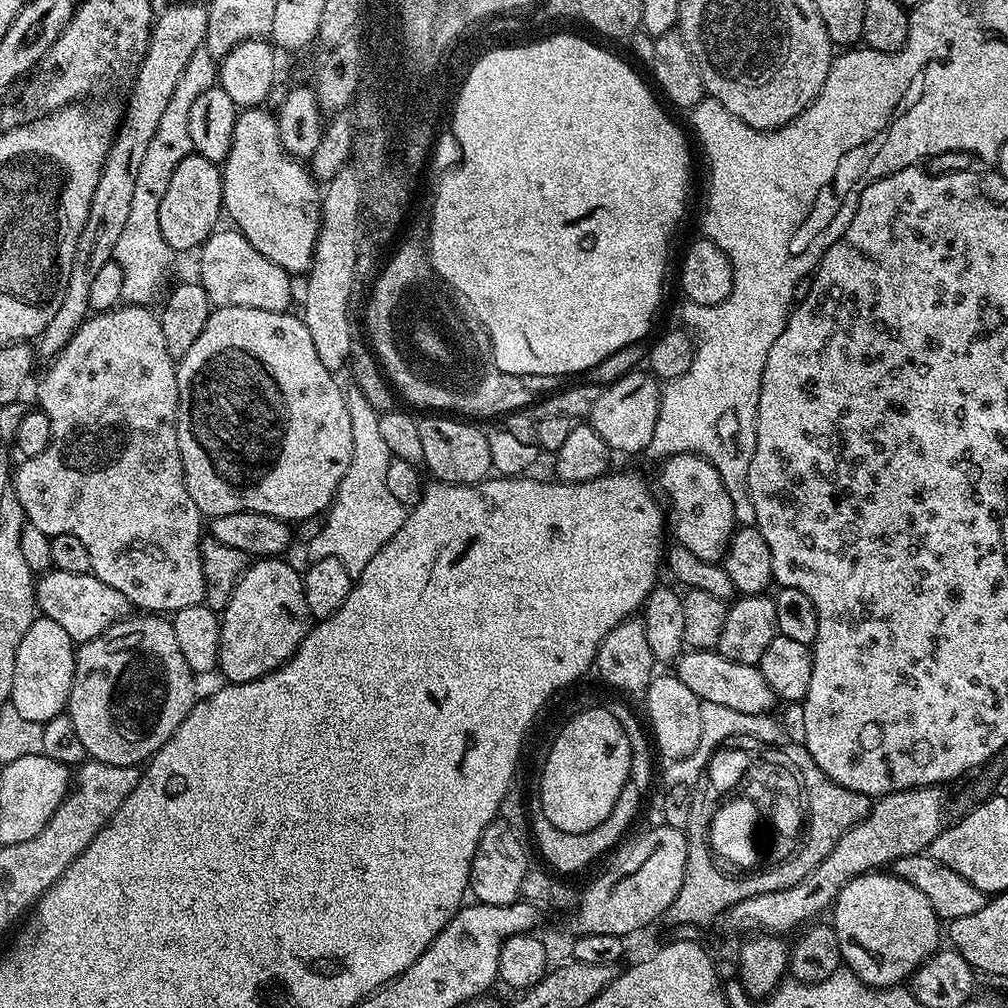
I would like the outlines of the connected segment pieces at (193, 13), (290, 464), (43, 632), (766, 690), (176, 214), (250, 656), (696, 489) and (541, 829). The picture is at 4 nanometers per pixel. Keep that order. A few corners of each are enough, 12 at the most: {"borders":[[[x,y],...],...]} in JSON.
{"borders":[[[208,9],[155,17],[62,306],[34,341],[50,362],[90,315],[90,285],[114,259],[134,181]],[[216,308],[178,362],[205,517],[327,513],[345,389],[291,311]],[[40,616],[14,658],[11,708],[44,724],[67,709],[77,645]],[[688,650],[674,675],[702,702],[738,714],[778,704],[759,667]],[[178,162],[158,210],[173,253],[199,249],[224,206],[221,165]],[[256,558],[220,621],[219,675],[280,668],[314,618],[304,577]],[[667,457],[668,492],[675,543],[721,563],[738,525],[709,460]],[[628,783],[594,830],[566,834],[532,808],[532,832],[549,869],[580,872],[641,815]]]}

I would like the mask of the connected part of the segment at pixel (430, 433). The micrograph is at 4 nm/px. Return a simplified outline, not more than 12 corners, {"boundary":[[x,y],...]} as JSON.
{"boundary":[[444,414],[418,423],[423,467],[439,483],[493,471],[483,427]]}

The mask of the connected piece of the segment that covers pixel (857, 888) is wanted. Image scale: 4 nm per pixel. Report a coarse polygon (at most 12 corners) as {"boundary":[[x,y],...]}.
{"boundary":[[849,880],[830,923],[847,971],[903,985],[941,947],[922,890]]}

